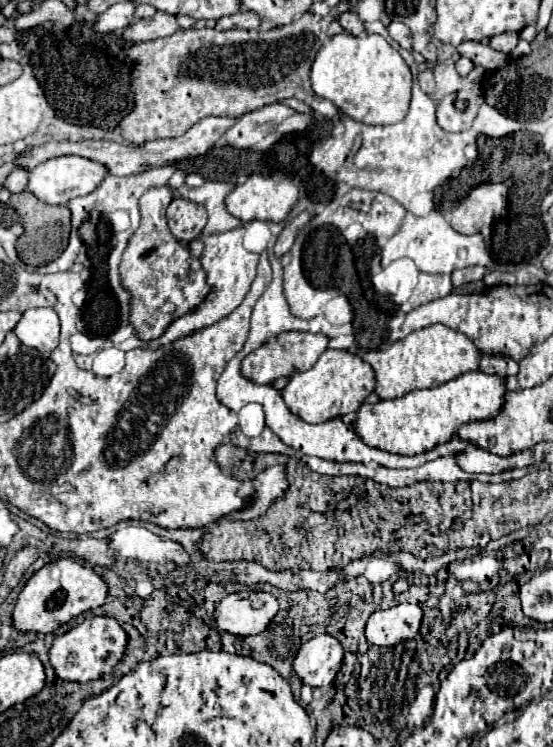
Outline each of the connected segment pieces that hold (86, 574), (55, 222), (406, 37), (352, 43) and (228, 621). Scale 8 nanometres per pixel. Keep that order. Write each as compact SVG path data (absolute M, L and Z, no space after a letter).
M58 558L42 566L26 582L24 590L16 600L12 612L12 624L20 632L36 632L36 634L56 632L62 624L70 622L74 616L102 606L106 594L108 594L106 582L92 568L82 566L74 558Z
M18 192L10 196L12 208L20 214L24 234L18 238L16 250L24 264L28 266L44 266L60 256L60 252L68 246L70 236L70 212L66 206L50 206L32 196L32 192Z
M390 22L388 26L388 32L390 36L406 50L412 50L412 38L410 38L410 30L402 24L402 22Z
M342 32L332 36L318 52L312 64L312 88L318 96L332 100L346 116L364 124L396 124L410 106L412 74L402 60L380 34L352 36Z
M236 592L226 596L214 612L216 626L238 636L260 634L278 612L278 600L266 592Z

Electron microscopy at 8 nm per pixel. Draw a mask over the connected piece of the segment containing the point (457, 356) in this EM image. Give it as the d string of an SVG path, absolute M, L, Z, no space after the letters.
M432 324L422 330L410 332L406 338L394 342L384 350L374 350L360 354L376 372L376 394L382 400L400 398L412 390L436 388L452 378L466 372L476 372L480 362L480 352L462 332L450 330L442 324Z

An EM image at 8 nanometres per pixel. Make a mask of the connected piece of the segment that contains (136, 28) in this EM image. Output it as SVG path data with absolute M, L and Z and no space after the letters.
M156 12L156 16L152 16L148 20L138 20L136 24L130 24L122 32L120 38L124 42L148 42L148 40L172 36L178 28L180 26L176 22L176 16L166 14L166 12Z

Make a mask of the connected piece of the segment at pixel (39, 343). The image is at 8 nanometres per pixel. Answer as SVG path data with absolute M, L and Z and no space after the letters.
M32 308L22 314L14 332L22 344L36 348L44 357L58 346L60 320L54 308Z

